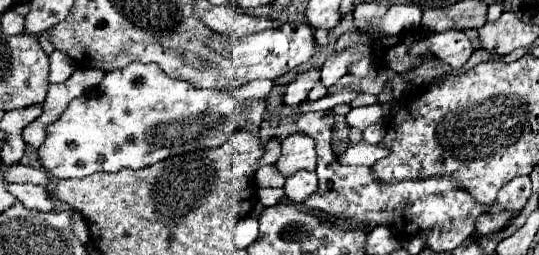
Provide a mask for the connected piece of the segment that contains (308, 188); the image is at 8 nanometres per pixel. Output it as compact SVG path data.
M300 170L294 176L290 176L284 184L286 188L286 196L294 202L294 204L302 204L312 192L316 192L318 188L318 178L316 172L308 172L308 170Z

